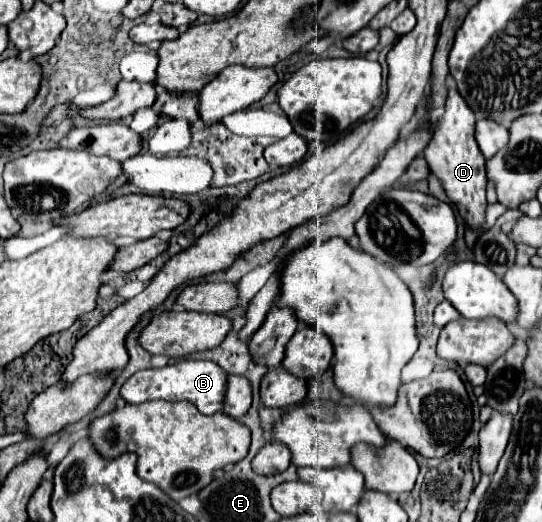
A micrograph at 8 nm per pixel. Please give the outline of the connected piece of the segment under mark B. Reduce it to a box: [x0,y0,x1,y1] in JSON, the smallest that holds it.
[120,360,226,414]

